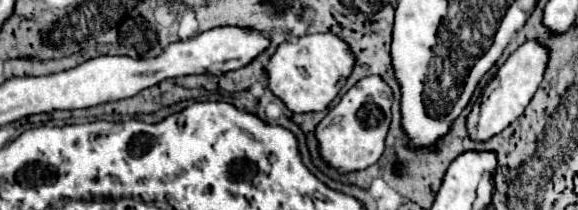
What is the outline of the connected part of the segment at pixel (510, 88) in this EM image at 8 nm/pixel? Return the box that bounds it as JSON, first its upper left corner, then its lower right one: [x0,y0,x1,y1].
[466,39,550,141]

